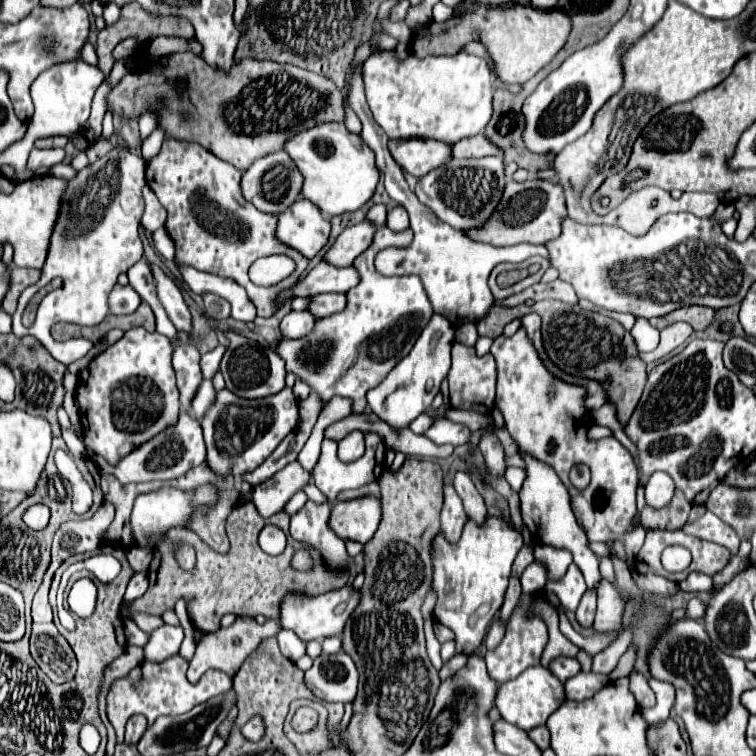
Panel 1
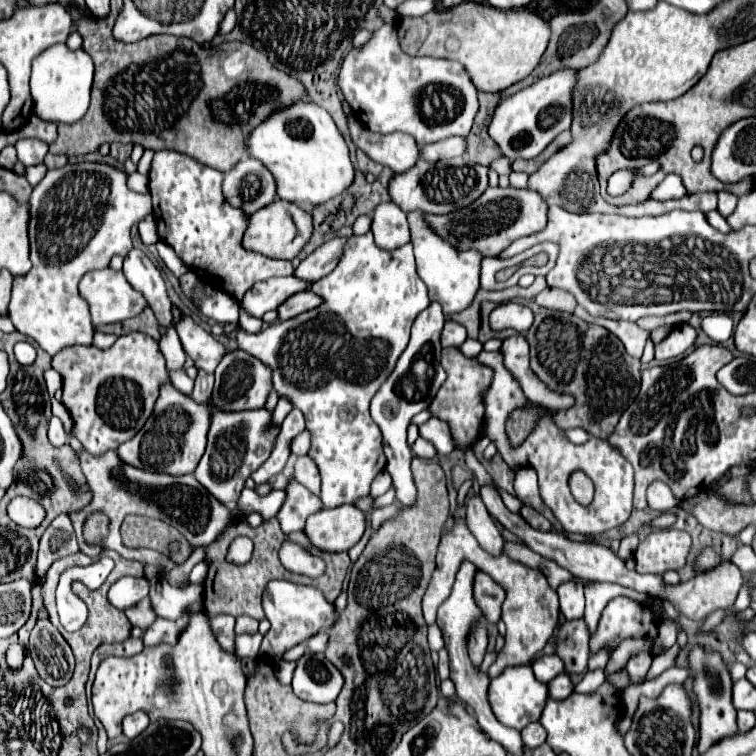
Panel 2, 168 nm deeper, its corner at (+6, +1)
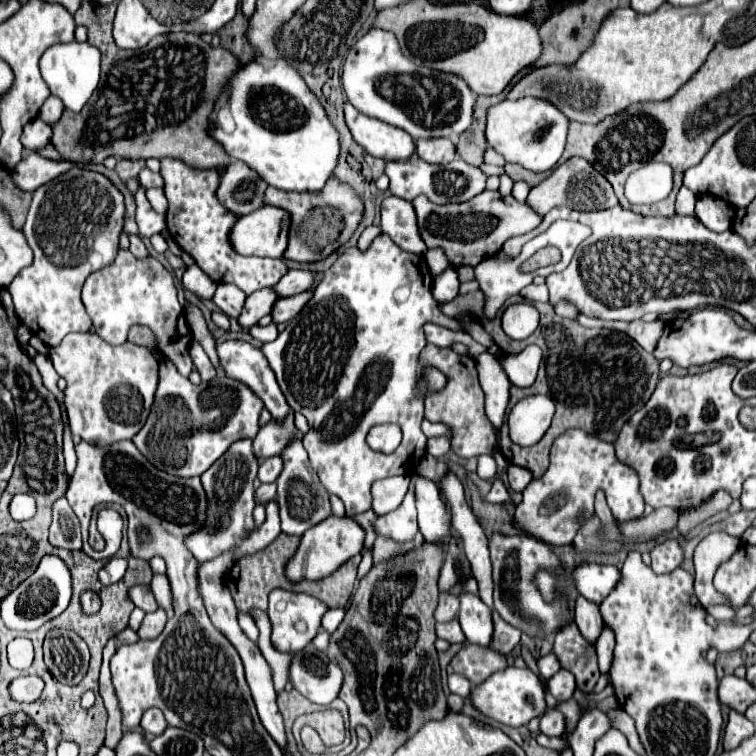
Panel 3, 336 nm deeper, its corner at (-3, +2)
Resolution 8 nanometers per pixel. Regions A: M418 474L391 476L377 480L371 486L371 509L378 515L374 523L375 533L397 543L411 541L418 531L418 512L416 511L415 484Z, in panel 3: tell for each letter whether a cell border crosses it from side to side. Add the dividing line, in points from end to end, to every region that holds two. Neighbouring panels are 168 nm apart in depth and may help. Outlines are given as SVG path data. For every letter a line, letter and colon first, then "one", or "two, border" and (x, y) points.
A: two, border (411, 475), (401, 502), (393, 510), (378, 516)

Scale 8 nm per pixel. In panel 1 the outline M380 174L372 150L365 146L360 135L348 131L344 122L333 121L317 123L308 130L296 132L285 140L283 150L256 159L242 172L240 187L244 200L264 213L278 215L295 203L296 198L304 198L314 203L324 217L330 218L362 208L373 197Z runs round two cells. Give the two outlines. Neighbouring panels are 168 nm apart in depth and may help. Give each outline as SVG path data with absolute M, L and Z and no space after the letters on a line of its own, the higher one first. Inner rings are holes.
M344 122L317 123L308 130L296 132L285 140L283 151L288 154L301 174L301 198L314 203L324 217L339 216L346 212L355 212L373 197L380 174L376 168L372 150L365 146L360 135L351 133Z
M281 150L256 159L246 171L242 172L240 187L244 200L249 202L252 208L278 215L295 203L296 198L301 198L301 182L300 171L297 171L295 163L288 154Z

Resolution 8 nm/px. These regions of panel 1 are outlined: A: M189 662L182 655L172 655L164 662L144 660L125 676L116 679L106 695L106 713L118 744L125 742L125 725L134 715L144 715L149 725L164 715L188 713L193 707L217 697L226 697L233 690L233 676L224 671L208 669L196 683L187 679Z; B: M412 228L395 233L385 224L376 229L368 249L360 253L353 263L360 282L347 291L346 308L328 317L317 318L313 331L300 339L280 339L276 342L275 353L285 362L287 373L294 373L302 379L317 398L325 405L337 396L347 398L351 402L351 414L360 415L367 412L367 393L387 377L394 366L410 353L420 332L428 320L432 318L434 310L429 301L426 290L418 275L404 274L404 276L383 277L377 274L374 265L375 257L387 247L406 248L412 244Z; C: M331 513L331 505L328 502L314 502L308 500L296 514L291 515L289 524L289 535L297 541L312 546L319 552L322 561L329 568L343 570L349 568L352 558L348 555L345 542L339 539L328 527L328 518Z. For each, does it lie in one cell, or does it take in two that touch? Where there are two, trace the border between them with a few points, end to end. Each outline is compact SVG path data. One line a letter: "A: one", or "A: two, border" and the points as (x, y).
A: one
B: one
C: one

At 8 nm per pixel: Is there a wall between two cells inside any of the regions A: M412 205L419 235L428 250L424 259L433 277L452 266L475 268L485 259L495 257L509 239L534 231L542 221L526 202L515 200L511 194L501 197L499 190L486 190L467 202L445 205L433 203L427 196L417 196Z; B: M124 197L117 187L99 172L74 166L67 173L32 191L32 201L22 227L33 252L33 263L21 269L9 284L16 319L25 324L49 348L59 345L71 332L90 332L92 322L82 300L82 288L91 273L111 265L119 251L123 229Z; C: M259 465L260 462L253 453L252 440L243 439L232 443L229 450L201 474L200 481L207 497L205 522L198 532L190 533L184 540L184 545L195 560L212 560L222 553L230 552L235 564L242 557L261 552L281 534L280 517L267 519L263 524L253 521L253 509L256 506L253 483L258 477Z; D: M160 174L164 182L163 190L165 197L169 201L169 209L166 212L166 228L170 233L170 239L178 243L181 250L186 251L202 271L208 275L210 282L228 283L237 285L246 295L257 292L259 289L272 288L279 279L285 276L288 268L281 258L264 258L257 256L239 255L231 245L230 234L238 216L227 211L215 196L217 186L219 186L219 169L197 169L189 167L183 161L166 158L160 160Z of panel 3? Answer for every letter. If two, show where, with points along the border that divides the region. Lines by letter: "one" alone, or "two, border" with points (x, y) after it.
A: two, border (428, 250), (435, 247), (439, 248), (452, 265)
B: one
C: one
D: one

